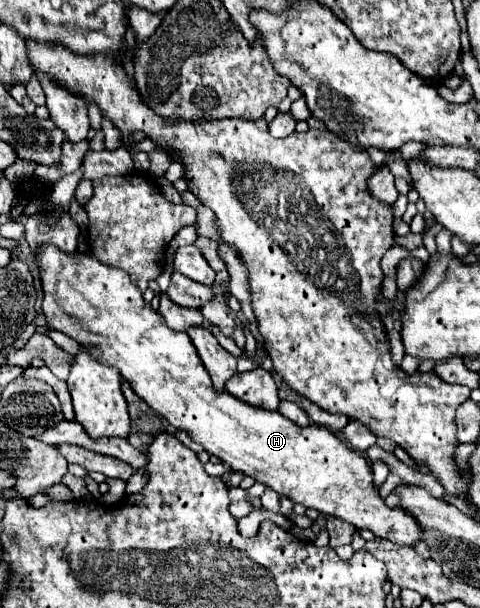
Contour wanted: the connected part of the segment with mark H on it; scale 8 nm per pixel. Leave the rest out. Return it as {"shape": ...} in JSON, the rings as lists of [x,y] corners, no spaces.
{"shape":[[[42,245],[36,263],[40,269],[44,289],[42,311],[46,315],[48,327],[72,337],[80,345],[88,345],[88,349],[92,349],[92,353],[96,353],[96,357],[100,357],[104,365],[112,365],[114,369],[118,369],[122,379],[126,379],[130,387],[156,413],[164,415],[168,423],[176,429],[186,431],[210,455],[216,455],[226,465],[230,465],[232,471],[250,475],[252,479],[264,483],[266,487],[274,489],[276,493],[288,497],[294,503],[314,507],[322,515],[334,515],[338,519],[344,519],[356,525],[358,529],[368,529],[376,537],[388,539],[396,545],[414,547],[414,543],[424,541],[418,521],[412,515],[408,515],[408,511],[404,511],[402,507],[388,507],[386,501],[380,497],[380,493],[374,487],[374,475],[366,455],[350,449],[326,427],[298,427],[278,411],[258,409],[232,397],[226,391],[214,391],[212,381],[190,337],[186,333],[178,333],[166,327],[164,317],[160,317],[158,311],[154,311],[150,303],[142,299],[142,293],[136,289],[136,285],[132,285],[130,277],[122,269],[104,265],[88,253],[64,253],[60,249],[54,249],[54,245]]]}

